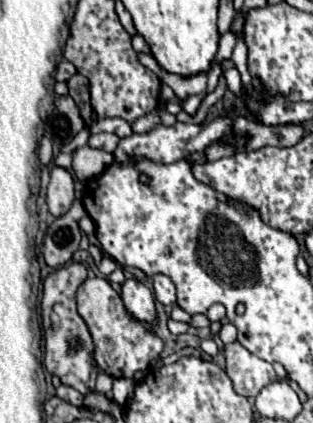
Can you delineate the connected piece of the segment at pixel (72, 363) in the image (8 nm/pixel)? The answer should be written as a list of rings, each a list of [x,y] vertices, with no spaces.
[[[71,262],[63,268],[57,268],[55,272],[47,274],[43,282],[43,298],[41,298],[41,308],[47,312],[47,308],[53,310],[55,322],[51,322],[51,336],[45,336],[45,358],[43,364],[49,374],[59,376],[59,380],[67,386],[73,386],[82,395],[86,395],[90,390],[85,386],[95,386],[95,378],[99,372],[97,362],[93,360],[93,340],[87,330],[85,320],[77,312],[75,304],[75,294],[77,288],[87,280],[87,266],[81,262]]]

